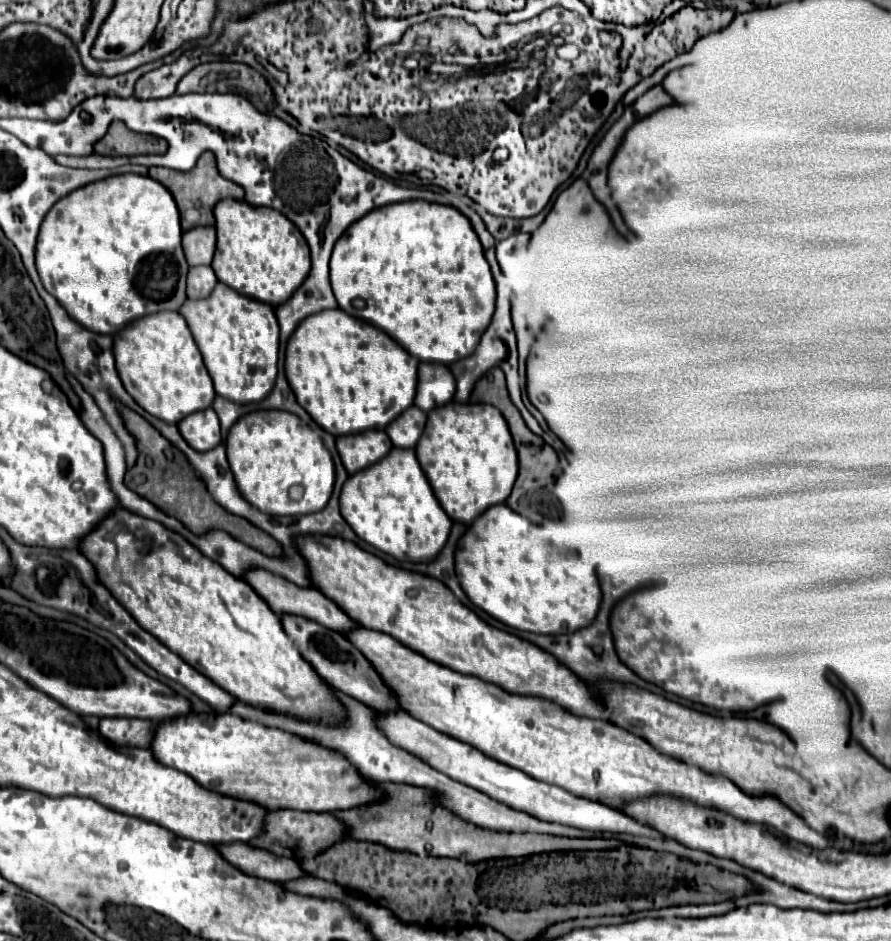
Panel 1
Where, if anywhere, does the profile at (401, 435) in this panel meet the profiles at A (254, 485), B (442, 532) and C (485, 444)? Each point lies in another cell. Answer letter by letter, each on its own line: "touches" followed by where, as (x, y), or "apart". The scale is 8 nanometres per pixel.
A: apart
B: touches (403, 447)
C: touches (422, 431)

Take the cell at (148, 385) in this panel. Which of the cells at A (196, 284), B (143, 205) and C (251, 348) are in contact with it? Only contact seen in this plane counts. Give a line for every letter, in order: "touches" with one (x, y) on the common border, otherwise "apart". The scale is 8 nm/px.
A: apart
B: touches (146, 315)
C: touches (199, 351)

